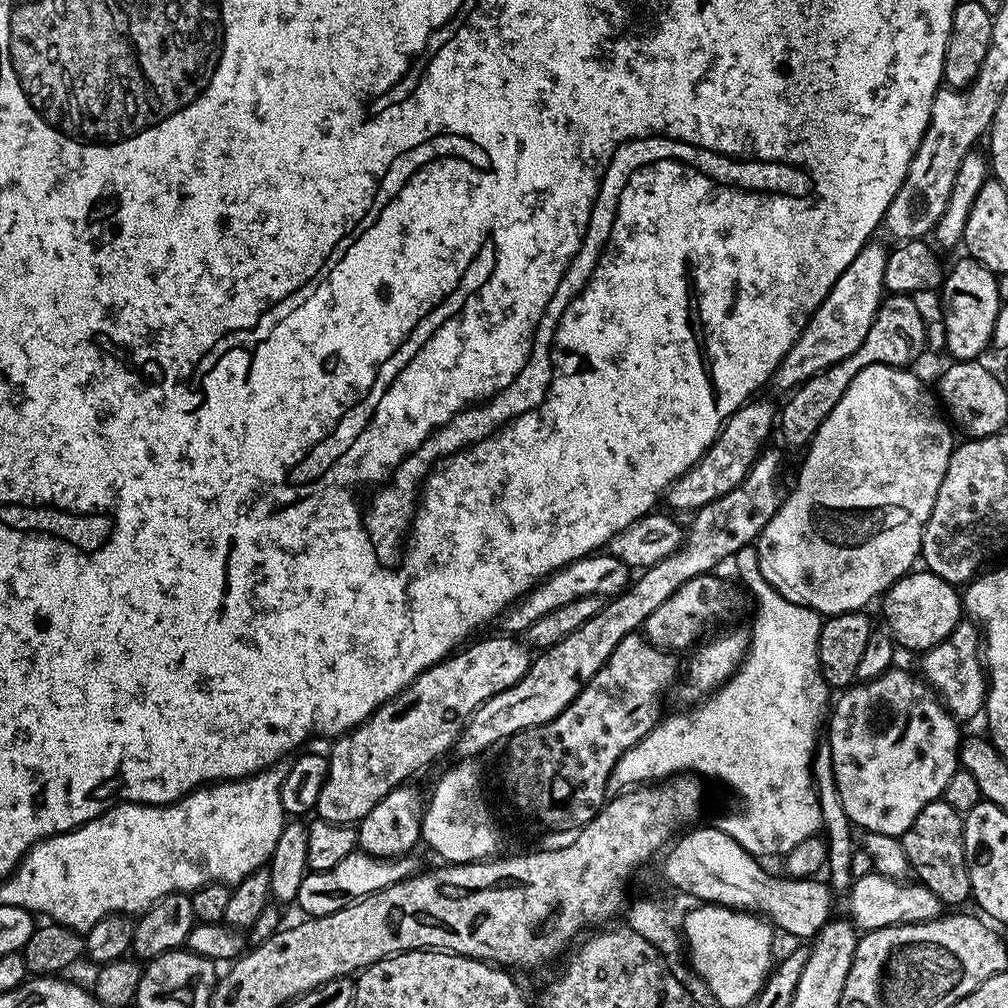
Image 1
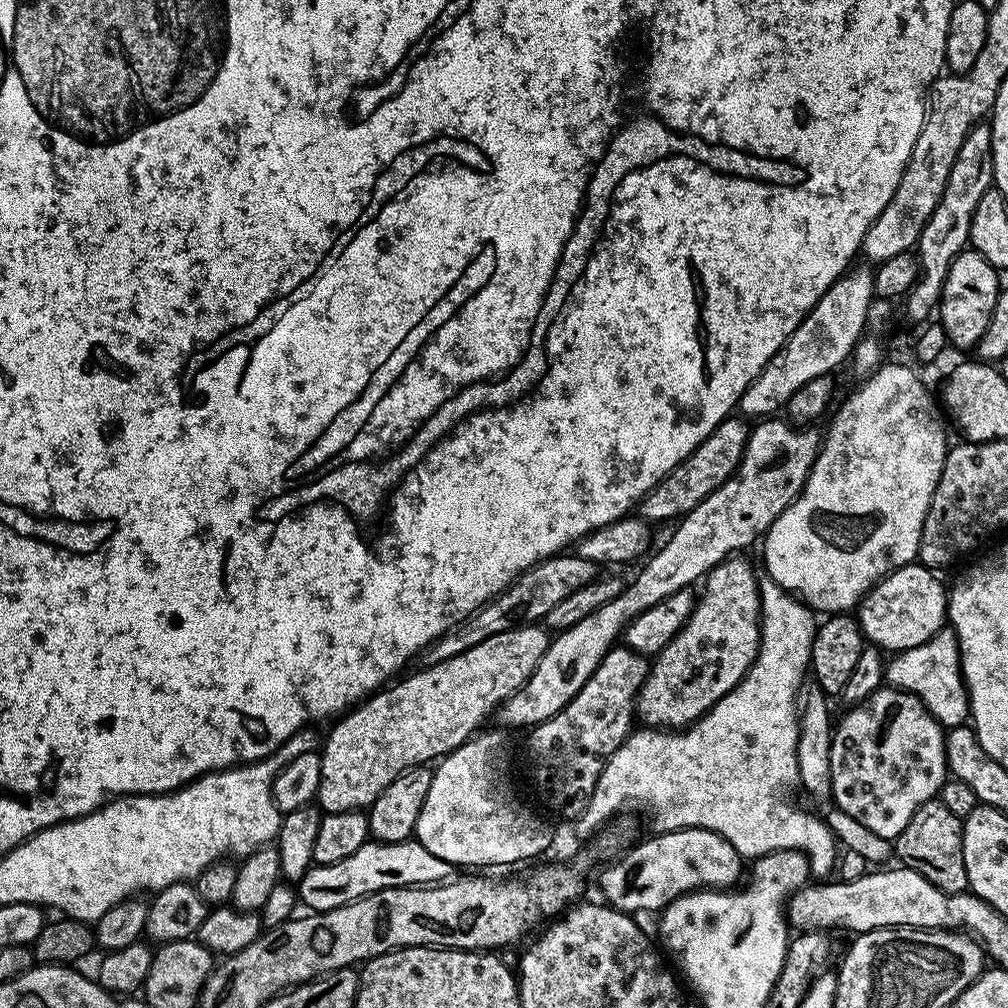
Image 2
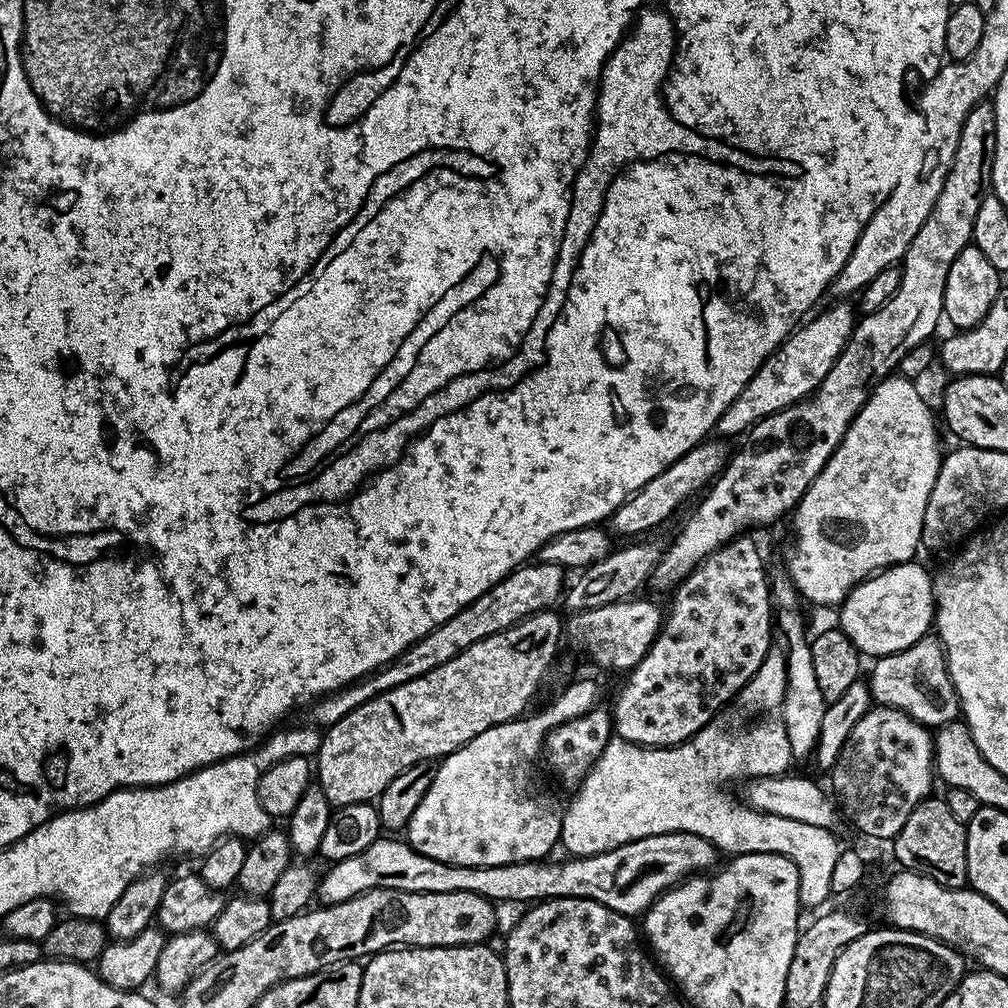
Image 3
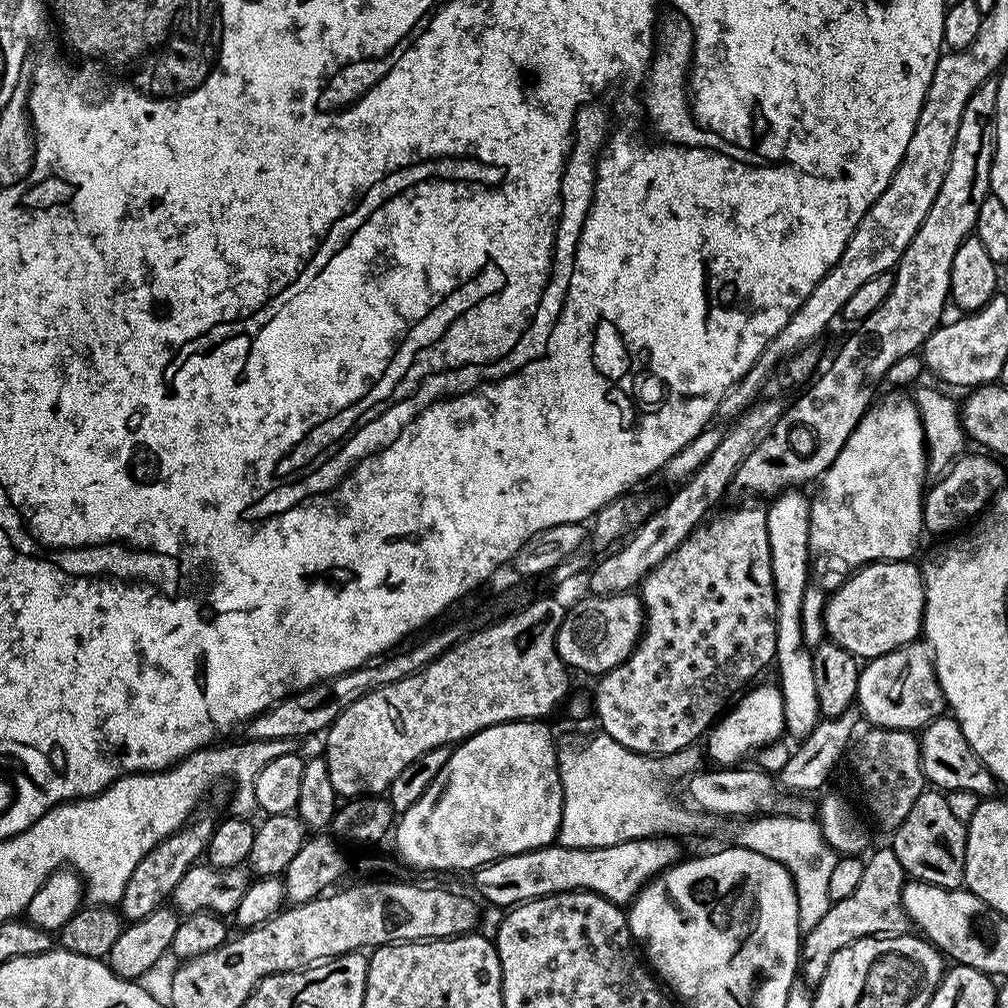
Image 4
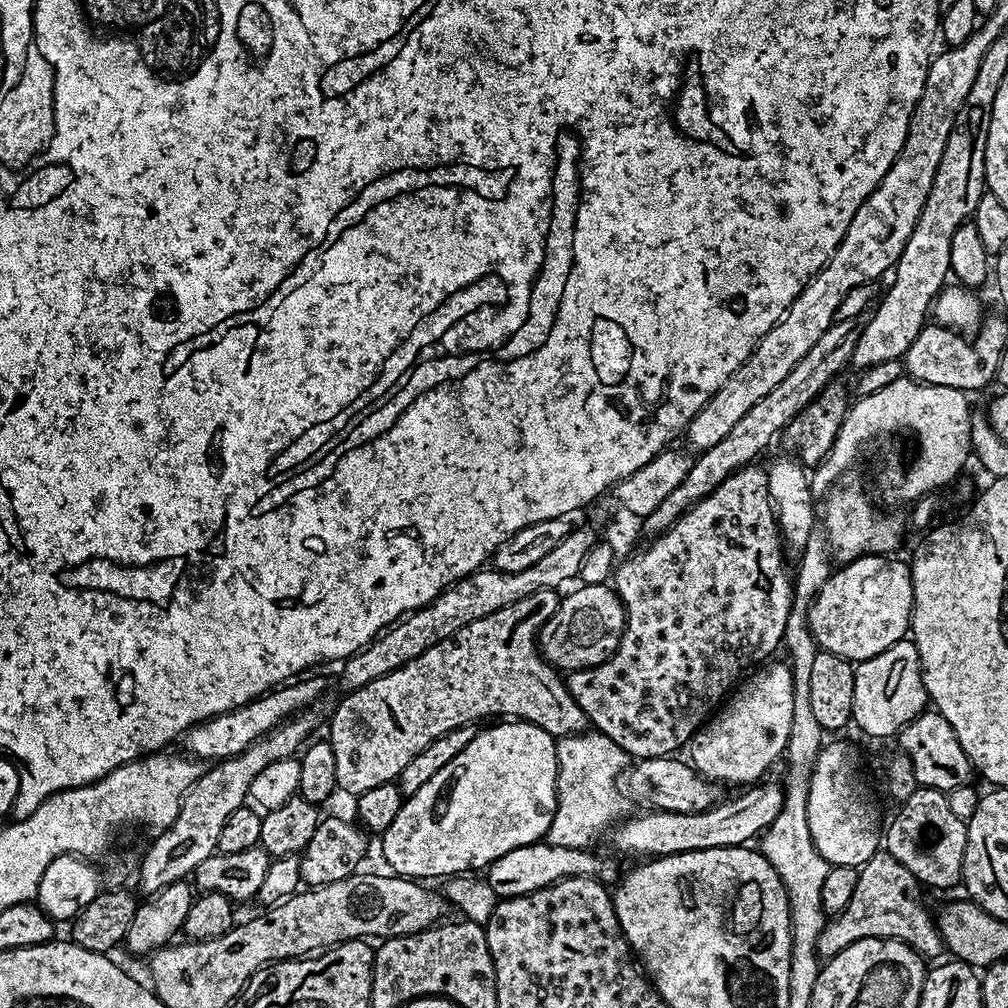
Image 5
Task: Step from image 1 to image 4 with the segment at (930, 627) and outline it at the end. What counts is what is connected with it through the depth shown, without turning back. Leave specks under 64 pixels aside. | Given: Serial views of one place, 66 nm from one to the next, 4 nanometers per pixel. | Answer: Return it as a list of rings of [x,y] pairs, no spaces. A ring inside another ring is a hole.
[[[879,560],[852,573],[839,588],[827,597],[824,605],[824,631],[833,644],[842,646],[850,655],[867,662],[882,654],[913,643],[924,627],[924,574],[912,560]]]

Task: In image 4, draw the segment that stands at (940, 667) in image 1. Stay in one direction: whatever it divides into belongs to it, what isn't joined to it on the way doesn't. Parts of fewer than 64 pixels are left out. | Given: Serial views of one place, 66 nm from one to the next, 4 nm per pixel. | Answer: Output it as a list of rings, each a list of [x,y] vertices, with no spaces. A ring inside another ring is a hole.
[[[913,642],[867,661],[860,670],[855,703],[869,725],[911,732],[922,730],[947,709],[936,677],[932,649],[927,643]]]

